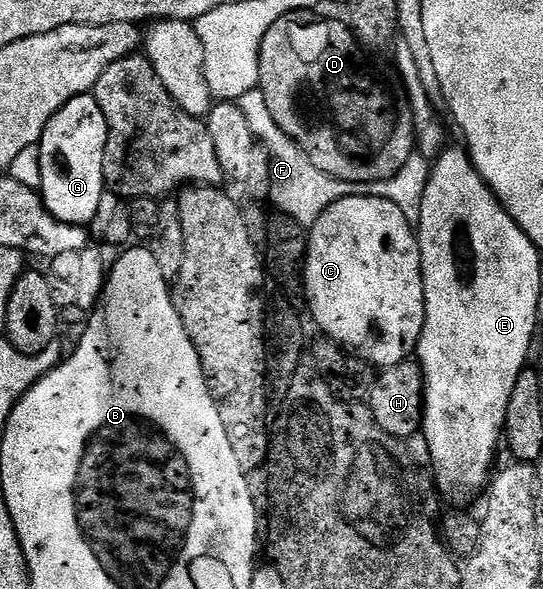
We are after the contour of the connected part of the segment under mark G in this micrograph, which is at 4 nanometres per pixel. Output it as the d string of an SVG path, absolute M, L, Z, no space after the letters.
M95 94L74 96L46 125L38 144L40 149L40 198L58 221L79 227L91 224L98 211L104 186L104 158L108 140L108 122Z

